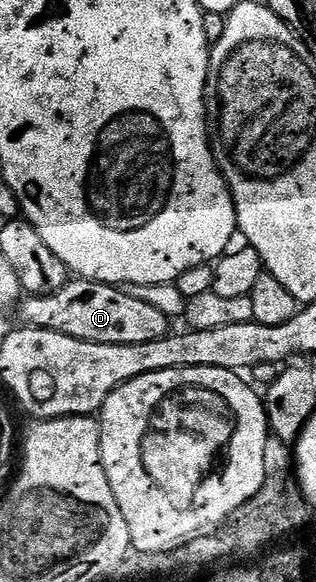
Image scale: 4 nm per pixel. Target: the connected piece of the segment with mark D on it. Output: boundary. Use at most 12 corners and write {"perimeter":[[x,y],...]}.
{"perimeter":[[69,279],[19,301],[21,325],[99,344],[169,335],[119,286]]}

